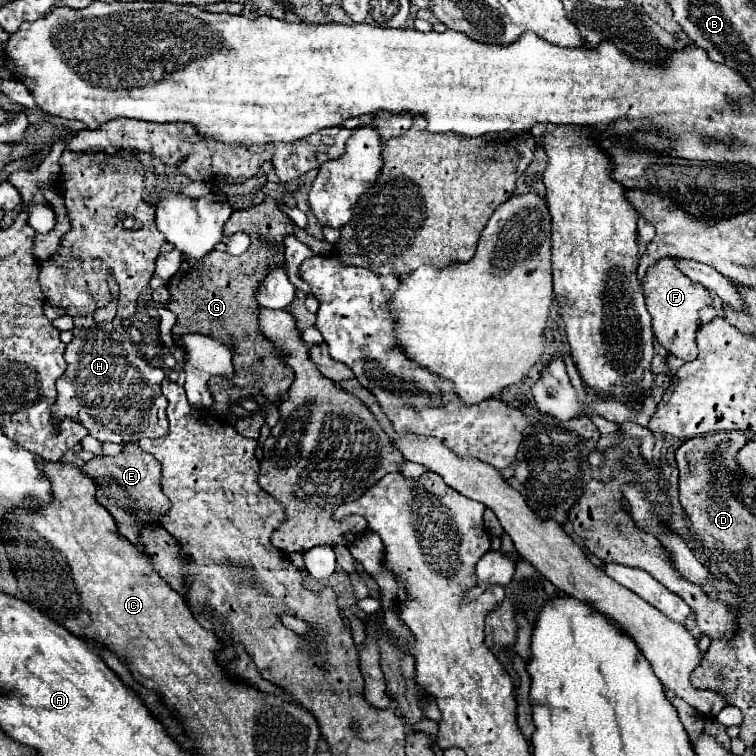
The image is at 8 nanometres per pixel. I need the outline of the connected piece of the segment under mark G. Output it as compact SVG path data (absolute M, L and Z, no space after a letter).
M270 196L266 202L254 208L234 212L254 212L252 220L246 214L234 214L234 224L252 238L250 248L240 256L226 252L210 252L204 258L182 256L180 270L168 280L166 286L170 292L166 308L176 314L172 336L200 332L224 342L228 348L234 346L234 378L210 378L208 382L208 388L214 396L210 410L218 416L226 416L230 404L238 404L240 398L250 398L252 392L264 392L270 402L278 404L280 394L284 394L294 380L294 370L282 360L282 356L278 356L276 346L262 334L258 326L260 304L256 302L256 290L262 278L266 278L266 274L276 266L286 268L284 238L294 234L294 224L278 210L276 200Z

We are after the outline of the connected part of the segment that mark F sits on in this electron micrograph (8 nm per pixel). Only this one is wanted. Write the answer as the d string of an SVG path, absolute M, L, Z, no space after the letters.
M662 258L654 266L648 268L644 282L642 282L642 290L644 290L648 312L652 314L654 336L660 342L660 346L684 362L694 360L698 354L696 342L694 342L694 332L698 328L700 308L710 304L708 290L704 286L692 282L688 276L680 274L680 270L676 270L676 262L672 258Z

